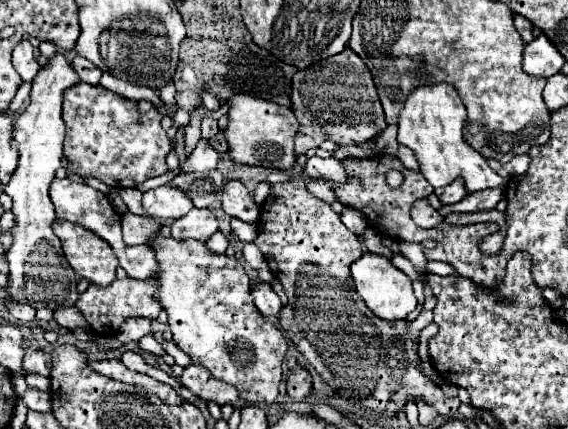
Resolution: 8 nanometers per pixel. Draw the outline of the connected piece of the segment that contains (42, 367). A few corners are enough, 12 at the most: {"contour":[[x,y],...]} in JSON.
{"contour":[[32,350],[24,356],[26,372],[48,376],[52,356],[46,350]]}

